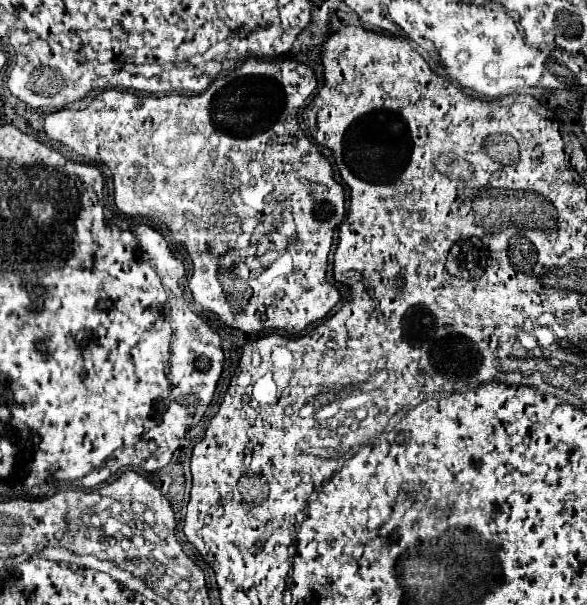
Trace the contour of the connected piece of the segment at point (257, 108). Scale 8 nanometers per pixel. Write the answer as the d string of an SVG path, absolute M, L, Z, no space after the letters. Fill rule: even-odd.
M247 58L235 70L219 74L215 82L197 96L179 92L145 96L123 90L105 90L81 110L70 108L73 104L53 114L50 108L39 109L44 115L43 130L53 142L51 148L56 145L58 149L58 143L62 144L59 154L67 160L90 164L101 174L103 172L101 203L107 220L110 220L110 206L118 212L121 210L123 216L155 216L163 220L175 240L187 248L193 260L193 278L189 288L197 304L217 314L223 324L249 334L263 330L299 334L309 324L323 320L341 300L339 290L335 290L335 286L327 280L327 254L331 234L345 216L345 198L341 198L343 188L335 182L331 164L321 156L317 146L307 140L297 124L297 112L305 106L315 88L317 80L313 70L301 62ZM229 162L233 162L233 178L229 178ZM281 216L287 216L288 222L284 222L280 234L294 237L294 242L290 241L287 248L293 260L293 270L285 276L289 278L287 282L279 282L279 294L269 298L271 288L257 280L267 268L260 264L258 246L259 240L273 241L268 236L275 232L275 220Z

